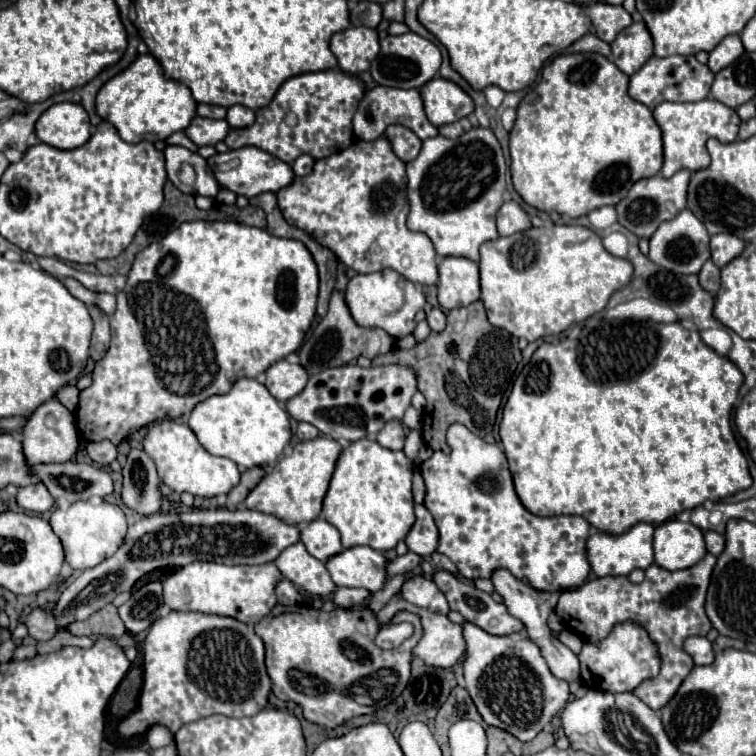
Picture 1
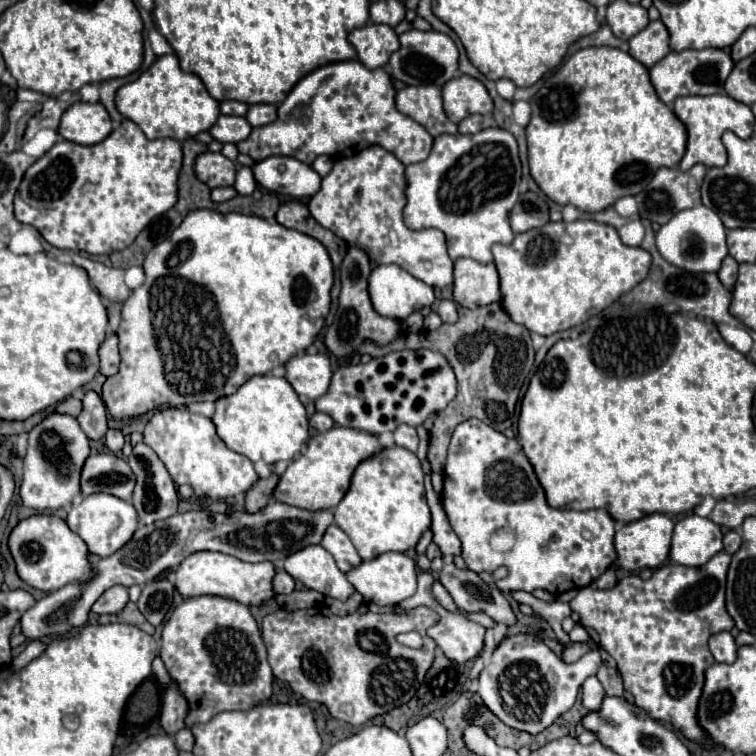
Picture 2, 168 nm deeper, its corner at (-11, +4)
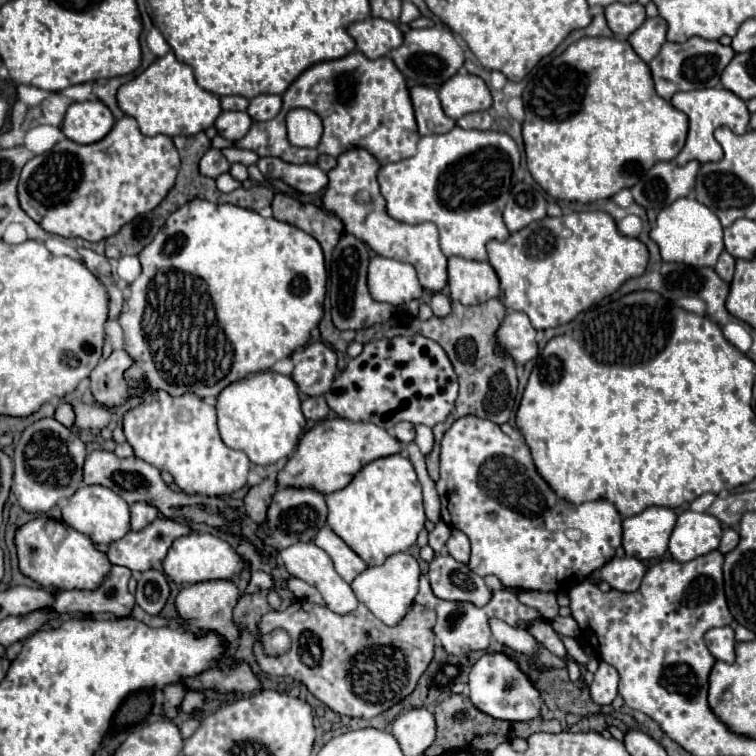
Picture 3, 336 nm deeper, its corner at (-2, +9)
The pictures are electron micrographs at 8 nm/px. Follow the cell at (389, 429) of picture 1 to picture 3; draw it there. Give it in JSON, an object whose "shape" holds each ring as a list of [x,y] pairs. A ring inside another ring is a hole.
{"shape":[[[398,422],[392,432],[394,432],[396,440],[400,440],[402,444],[408,444],[414,440],[414,424],[410,424],[410,422]]]}

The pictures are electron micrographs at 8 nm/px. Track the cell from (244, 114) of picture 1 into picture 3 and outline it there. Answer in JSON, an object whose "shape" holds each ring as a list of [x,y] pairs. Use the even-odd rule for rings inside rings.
{"shape":[[[260,94],[250,100],[246,112],[252,120],[272,120],[280,112],[280,106],[282,106],[282,96]]]}

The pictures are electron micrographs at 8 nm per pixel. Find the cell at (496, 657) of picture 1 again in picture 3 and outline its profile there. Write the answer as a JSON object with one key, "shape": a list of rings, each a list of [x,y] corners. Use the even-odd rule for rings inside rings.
{"shape":[[[492,652],[484,654],[470,672],[470,700],[472,704],[490,714],[492,718],[498,720],[508,720],[508,722],[528,722],[536,716],[540,716],[540,706],[542,706],[542,696],[534,688],[532,680],[528,674],[524,674],[518,666],[516,660],[512,660],[504,652]]]}

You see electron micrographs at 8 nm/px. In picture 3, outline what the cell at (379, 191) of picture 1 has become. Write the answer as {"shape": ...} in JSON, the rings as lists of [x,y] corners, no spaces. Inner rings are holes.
{"shape":[[[364,148],[346,150],[338,156],[336,166],[328,172],[328,184],[322,194],[322,210],[330,216],[338,216],[348,234],[358,236],[370,246],[372,252],[384,258],[408,262],[416,268],[422,288],[440,292],[446,286],[446,256],[438,246],[438,230],[432,222],[426,224],[402,224],[386,212],[386,200],[378,186],[380,162]]]}

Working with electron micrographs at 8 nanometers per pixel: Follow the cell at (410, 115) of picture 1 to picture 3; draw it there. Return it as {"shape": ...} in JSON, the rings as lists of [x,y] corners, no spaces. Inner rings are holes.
{"shape":[[[412,86],[410,100],[414,106],[420,136],[444,134],[444,132],[454,128],[456,122],[452,118],[446,118],[446,114],[442,112],[436,90],[432,90],[428,86]]]}

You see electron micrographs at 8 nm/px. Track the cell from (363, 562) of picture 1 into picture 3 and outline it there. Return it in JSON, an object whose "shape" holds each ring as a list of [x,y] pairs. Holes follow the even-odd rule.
{"shape":[[[398,552],[394,556],[388,556],[382,566],[368,566],[366,572],[360,572],[352,580],[352,590],[356,598],[366,604],[366,608],[380,618],[384,624],[394,626],[400,622],[400,618],[406,614],[406,610],[414,604],[414,596],[418,592],[418,576],[420,576],[420,566],[414,556],[408,552]]]}

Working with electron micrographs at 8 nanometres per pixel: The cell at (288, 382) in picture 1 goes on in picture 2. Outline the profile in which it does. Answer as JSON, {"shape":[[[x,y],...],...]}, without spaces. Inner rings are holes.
{"shape":[[[301,353],[289,359],[285,365],[287,381],[293,385],[297,395],[305,395],[309,399],[319,399],[327,393],[331,383],[331,359],[327,353]]]}

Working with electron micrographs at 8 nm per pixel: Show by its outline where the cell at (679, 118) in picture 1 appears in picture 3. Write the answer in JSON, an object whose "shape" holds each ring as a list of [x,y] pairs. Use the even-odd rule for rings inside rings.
{"shape":[[[702,88],[702,90],[690,90],[690,92],[676,92],[670,100],[674,108],[684,112],[688,116],[688,138],[682,148],[682,152],[676,156],[676,164],[684,166],[690,160],[698,162],[718,162],[722,160],[722,146],[714,138],[714,130],[718,126],[728,126],[734,134],[744,134],[748,130],[750,112],[742,98],[734,96],[730,90],[724,88]]]}

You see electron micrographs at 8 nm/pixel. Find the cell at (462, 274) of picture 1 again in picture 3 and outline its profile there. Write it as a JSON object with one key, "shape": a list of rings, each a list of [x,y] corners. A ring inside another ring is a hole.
{"shape":[[[458,256],[448,258],[448,288],[452,300],[464,306],[482,304],[490,298],[498,298],[500,294],[498,276],[488,262]]]}

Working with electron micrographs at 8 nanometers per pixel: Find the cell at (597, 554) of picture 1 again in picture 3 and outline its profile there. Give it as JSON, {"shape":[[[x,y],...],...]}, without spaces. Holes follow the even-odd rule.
{"shape":[[[650,506],[636,516],[624,518],[622,548],[626,556],[638,560],[658,560],[668,550],[668,538],[674,522],[674,510],[662,506]]]}

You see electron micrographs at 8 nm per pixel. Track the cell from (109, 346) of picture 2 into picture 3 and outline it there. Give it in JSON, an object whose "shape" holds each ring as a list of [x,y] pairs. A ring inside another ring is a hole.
{"shape":[[[114,350],[108,358],[98,362],[98,366],[90,374],[92,394],[98,402],[106,406],[118,406],[124,404],[128,398],[142,396],[146,392],[146,382],[140,382],[138,388],[130,388],[124,382],[122,374],[128,366],[132,366],[132,360],[122,350]]]}

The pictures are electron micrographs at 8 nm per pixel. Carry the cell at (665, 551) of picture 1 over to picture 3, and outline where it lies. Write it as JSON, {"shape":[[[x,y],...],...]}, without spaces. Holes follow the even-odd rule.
{"shape":[[[686,510],[676,520],[676,526],[668,542],[668,552],[678,562],[690,562],[698,556],[716,550],[720,544],[720,536],[722,536],[722,524],[714,516],[706,512],[698,514]]]}

